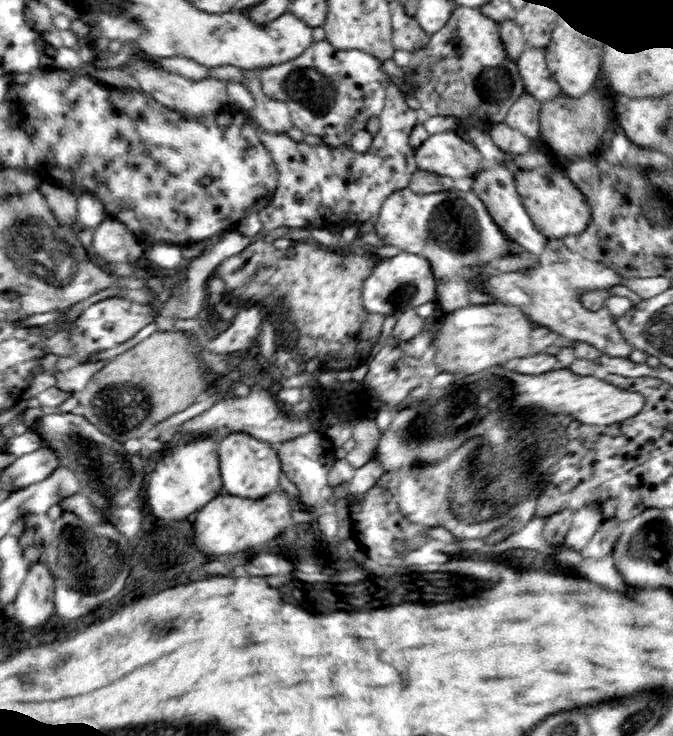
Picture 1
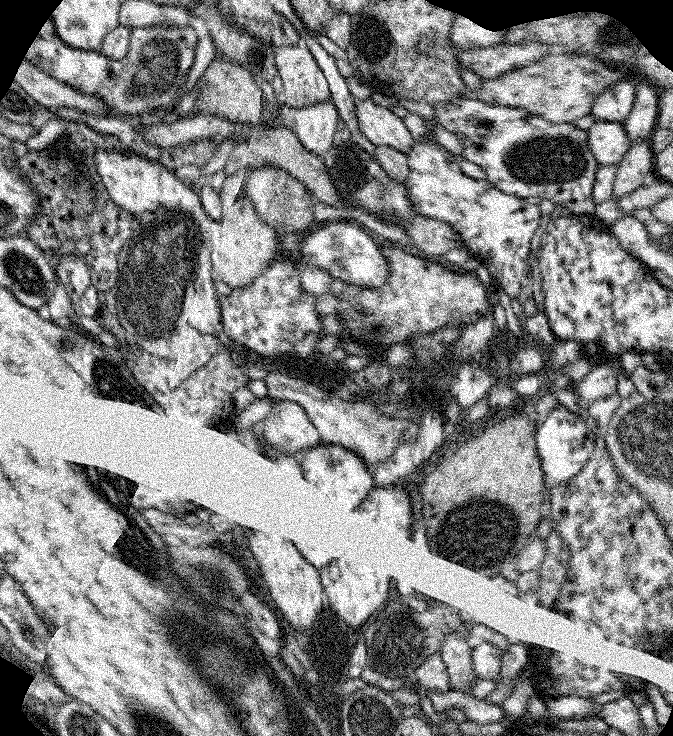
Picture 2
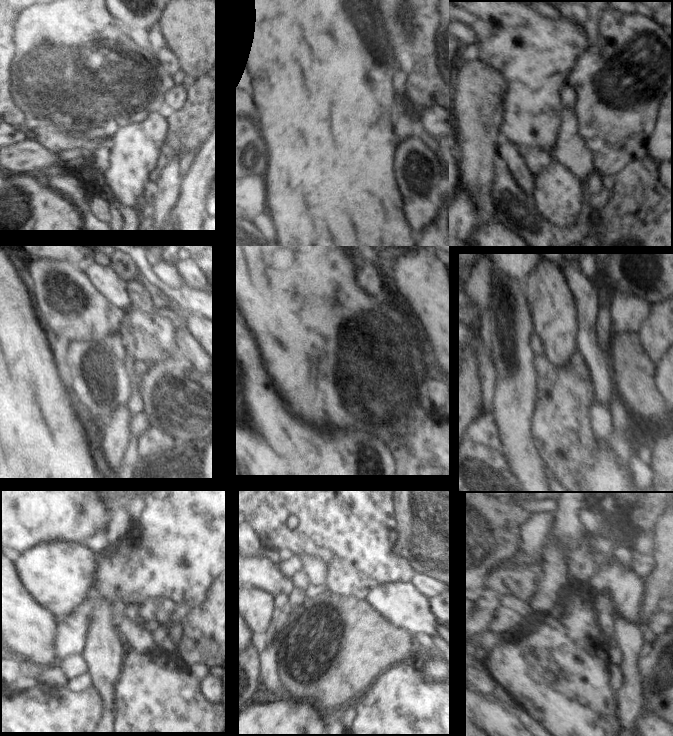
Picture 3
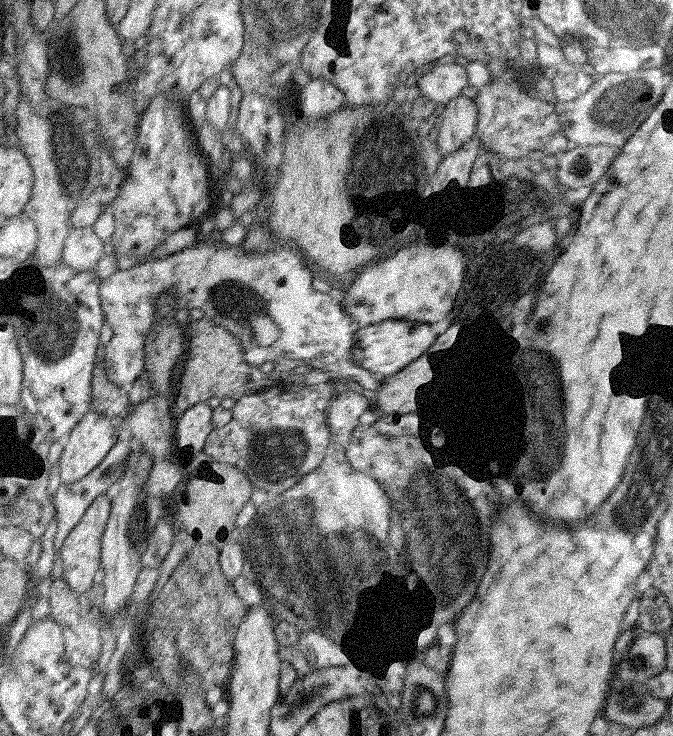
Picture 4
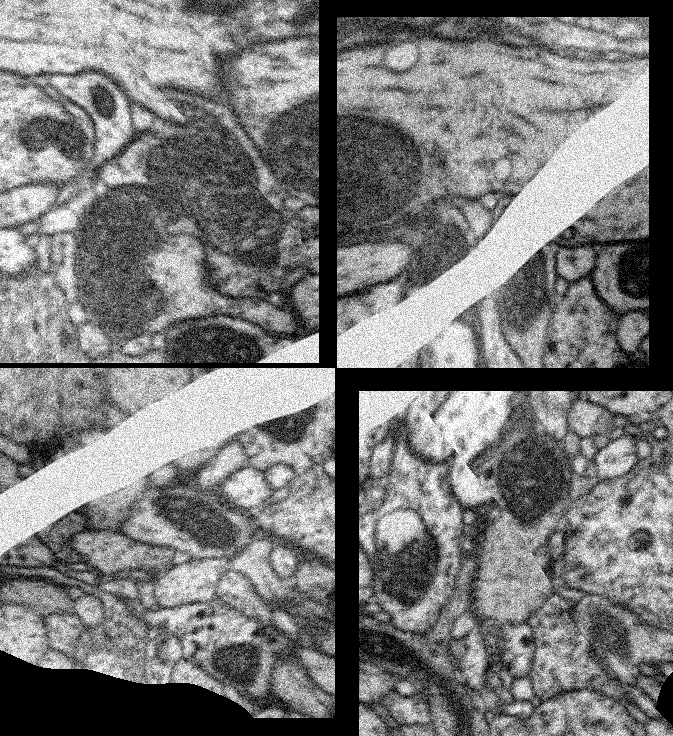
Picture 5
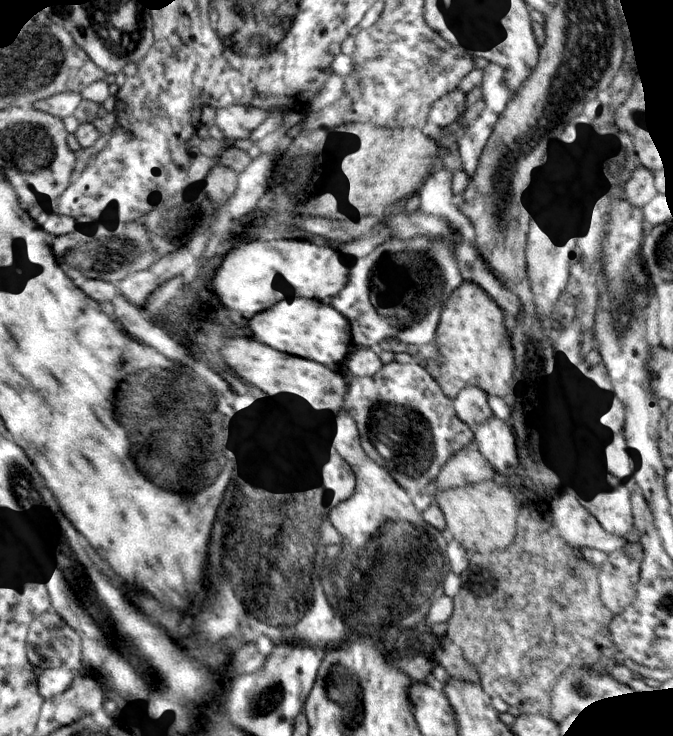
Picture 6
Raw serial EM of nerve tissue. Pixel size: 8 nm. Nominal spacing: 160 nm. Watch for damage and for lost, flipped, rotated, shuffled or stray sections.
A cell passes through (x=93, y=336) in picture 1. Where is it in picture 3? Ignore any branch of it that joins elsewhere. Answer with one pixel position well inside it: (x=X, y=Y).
(x=399, y=601)

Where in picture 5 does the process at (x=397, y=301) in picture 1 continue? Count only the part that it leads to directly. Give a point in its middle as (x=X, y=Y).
(x=245, y=487)

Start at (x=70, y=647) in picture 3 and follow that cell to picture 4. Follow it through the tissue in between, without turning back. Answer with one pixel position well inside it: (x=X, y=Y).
(x=283, y=321)

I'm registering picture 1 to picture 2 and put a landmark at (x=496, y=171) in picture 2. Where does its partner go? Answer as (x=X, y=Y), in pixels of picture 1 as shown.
(x=346, y=122)

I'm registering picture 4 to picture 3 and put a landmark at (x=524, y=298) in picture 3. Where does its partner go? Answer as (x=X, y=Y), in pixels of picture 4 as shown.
(x=125, y=533)

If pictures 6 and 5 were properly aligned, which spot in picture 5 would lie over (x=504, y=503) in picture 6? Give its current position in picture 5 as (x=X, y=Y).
(x=170, y=468)

